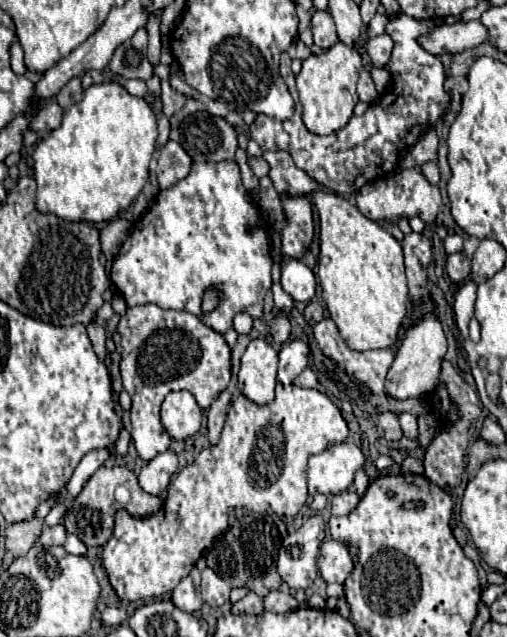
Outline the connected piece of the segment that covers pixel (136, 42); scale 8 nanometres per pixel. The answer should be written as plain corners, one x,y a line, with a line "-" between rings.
140,28
130,40
120,44
116,48
108,68
104,70
104,76
110,80
112,74
118,74
122,78
142,78
150,80
154,76
154,66
146,58
146,46
148,46
148,32
146,28

